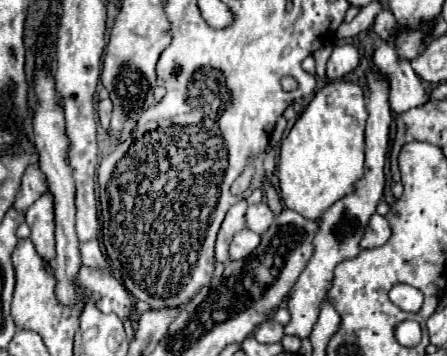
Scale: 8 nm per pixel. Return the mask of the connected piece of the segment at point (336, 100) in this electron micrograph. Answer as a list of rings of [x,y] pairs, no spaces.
[[[336,80],[320,88],[306,110],[300,114],[288,136],[280,146],[280,162],[278,162],[278,180],[280,180],[280,196],[286,208],[296,210],[304,218],[320,218],[324,210],[328,210],[336,200],[352,192],[354,182],[364,172],[364,124],[366,124],[366,98],[364,90],[348,80]]]

